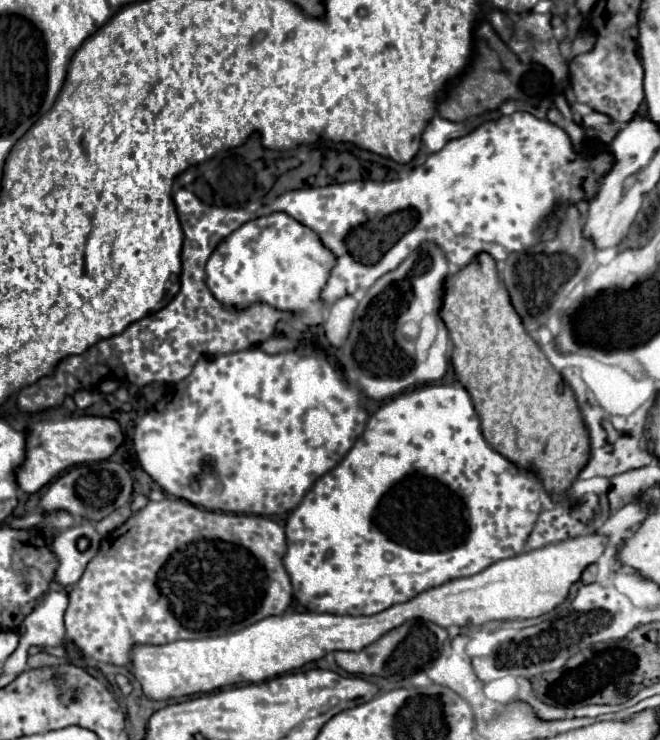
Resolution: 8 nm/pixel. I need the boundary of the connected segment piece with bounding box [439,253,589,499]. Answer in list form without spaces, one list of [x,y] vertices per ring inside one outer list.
[[[479,253],[467,267],[447,275],[443,291],[439,313],[453,341],[451,363],[475,403],[483,437],[509,461],[533,469],[553,499],[559,499],[589,453],[589,435],[573,391],[525,331],[491,255]]]

